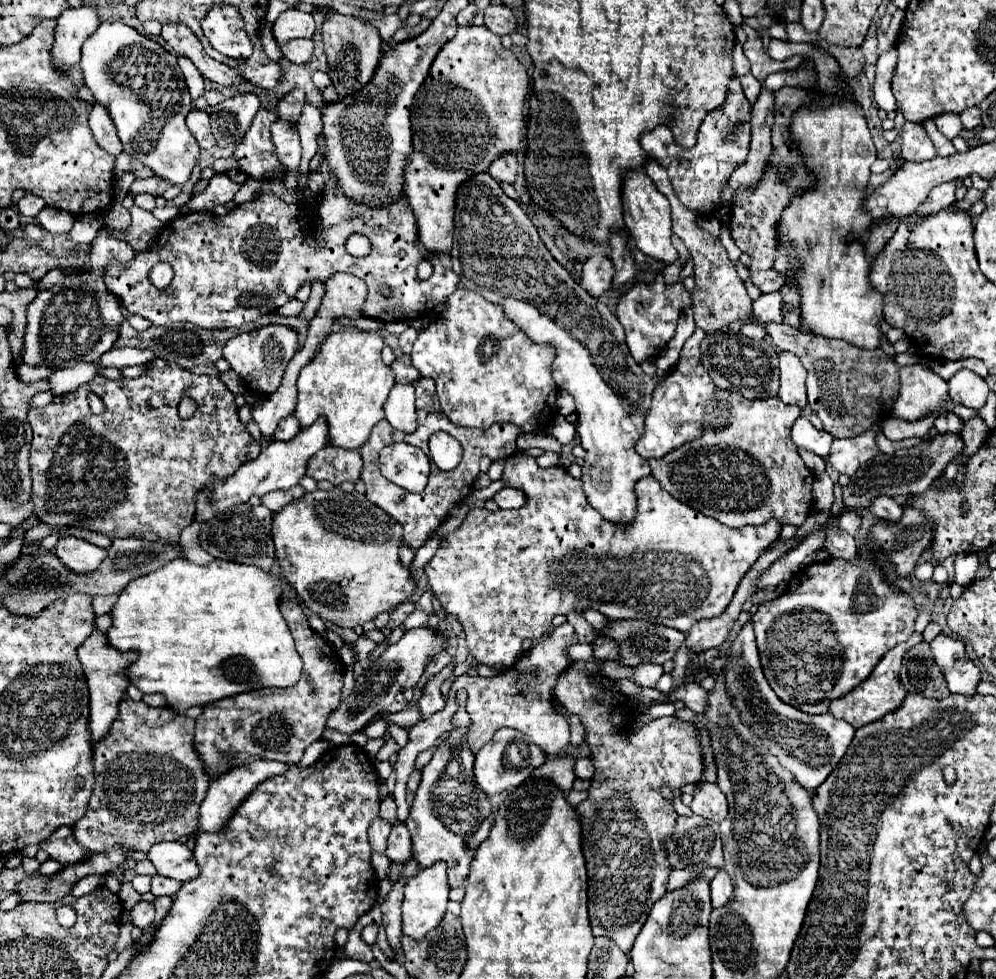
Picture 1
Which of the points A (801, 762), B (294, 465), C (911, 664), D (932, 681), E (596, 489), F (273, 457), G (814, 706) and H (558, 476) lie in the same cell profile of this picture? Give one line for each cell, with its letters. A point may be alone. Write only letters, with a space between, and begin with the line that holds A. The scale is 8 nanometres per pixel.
A
B F
C D
E
G
H

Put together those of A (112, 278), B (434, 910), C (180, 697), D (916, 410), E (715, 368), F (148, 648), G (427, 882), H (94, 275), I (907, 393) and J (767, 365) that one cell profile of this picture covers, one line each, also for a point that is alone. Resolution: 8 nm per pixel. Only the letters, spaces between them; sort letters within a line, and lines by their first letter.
A
B G
C F
D I
E J
H

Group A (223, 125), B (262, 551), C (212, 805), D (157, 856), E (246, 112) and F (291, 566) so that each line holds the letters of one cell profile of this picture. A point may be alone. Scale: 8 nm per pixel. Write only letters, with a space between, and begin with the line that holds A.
A E
B
C
D
F

